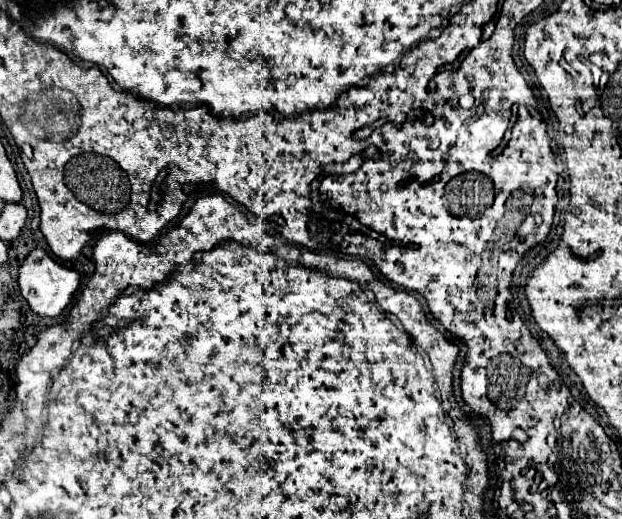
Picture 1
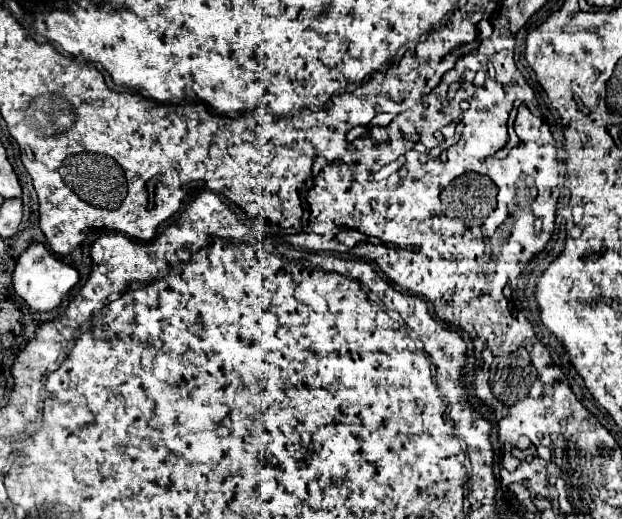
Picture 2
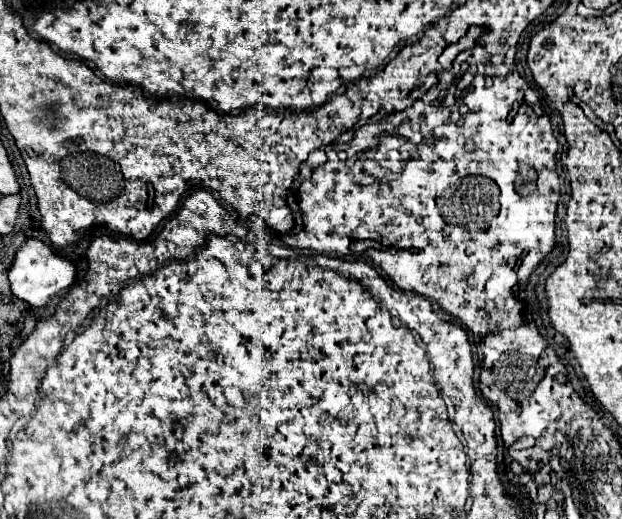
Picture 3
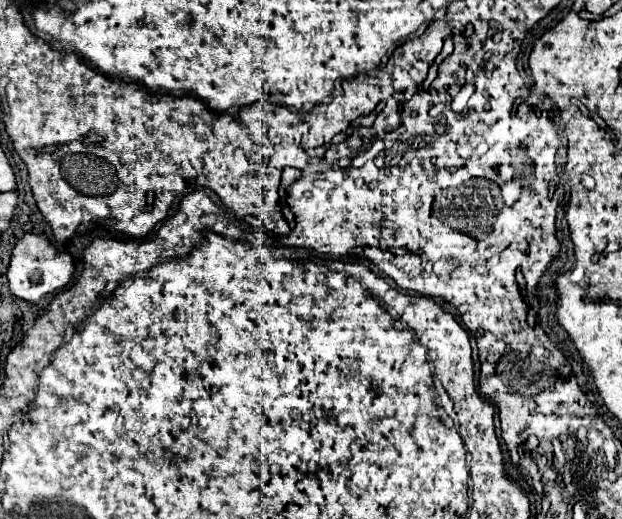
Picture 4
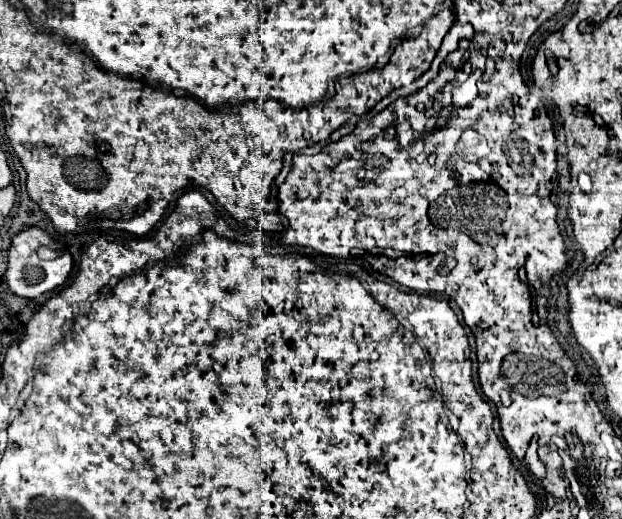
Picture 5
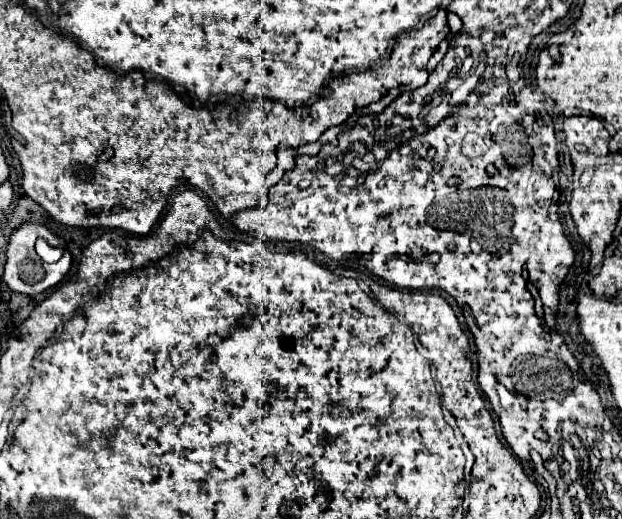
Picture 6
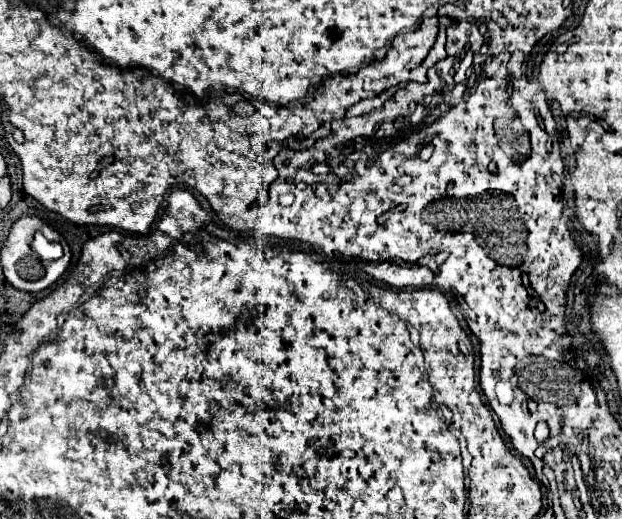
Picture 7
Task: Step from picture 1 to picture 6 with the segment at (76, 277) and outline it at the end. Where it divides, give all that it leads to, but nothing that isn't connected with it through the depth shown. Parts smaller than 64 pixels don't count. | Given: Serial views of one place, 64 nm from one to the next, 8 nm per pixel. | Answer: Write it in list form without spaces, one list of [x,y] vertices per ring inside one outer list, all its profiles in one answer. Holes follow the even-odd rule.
[[[22,224],[18,230],[14,230],[14,234],[10,236],[10,242],[8,242],[8,248],[6,248],[6,270],[4,270],[4,282],[8,284],[8,288],[12,292],[18,292],[18,294],[24,294],[24,296],[38,296],[42,294],[44,290],[48,288],[54,288],[70,270],[72,266],[72,256],[70,252],[66,250],[64,256],[56,262],[56,264],[46,264],[42,262],[42,258],[36,254],[34,250],[34,244],[38,238],[44,238],[50,246],[62,246],[64,240],[60,240],[58,236],[54,236],[48,228],[40,226],[40,224]]]

